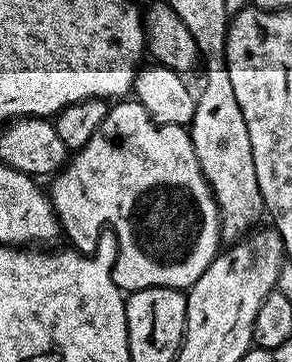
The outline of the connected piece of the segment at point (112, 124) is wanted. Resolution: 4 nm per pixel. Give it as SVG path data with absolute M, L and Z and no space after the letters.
M137 101L115 102L107 110L104 121L100 121L100 129L96 129L96 133L92 133L92 138L88 141L88 145L84 145L80 150L73 152L67 158L65 167L57 175L53 176L49 183L50 204L58 215L58 226L61 234L63 236L67 235L74 242L71 243L73 250L80 251L84 255L94 255L97 252L98 242L102 239L102 230L105 227L110 227L111 233L114 234L114 243L118 246L118 252L115 253L114 259L112 258L110 263L110 272L112 273L112 281L116 281L116 285L124 293L148 289L149 287L188 289L198 280L200 273L204 273L204 269L208 269L208 265L212 265L212 261L220 253L218 243L221 244L223 242L222 218L218 215L218 203L214 200L212 189L200 169L200 161L196 161L196 149L190 140L189 130L180 125L157 124L149 112L146 111L144 105Z

